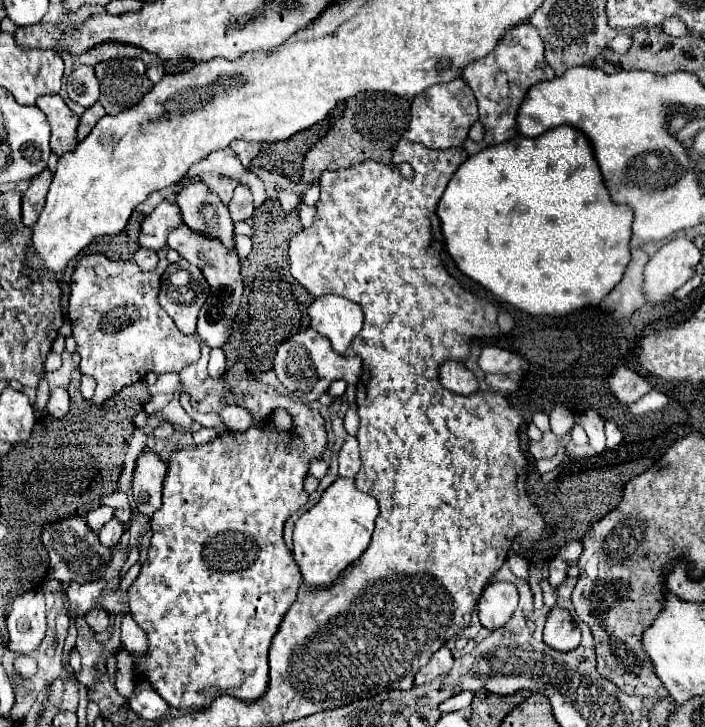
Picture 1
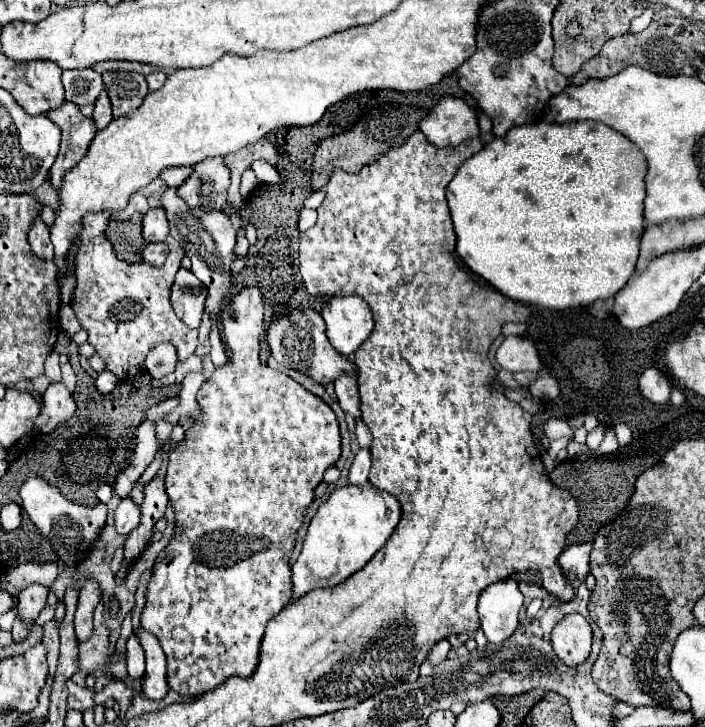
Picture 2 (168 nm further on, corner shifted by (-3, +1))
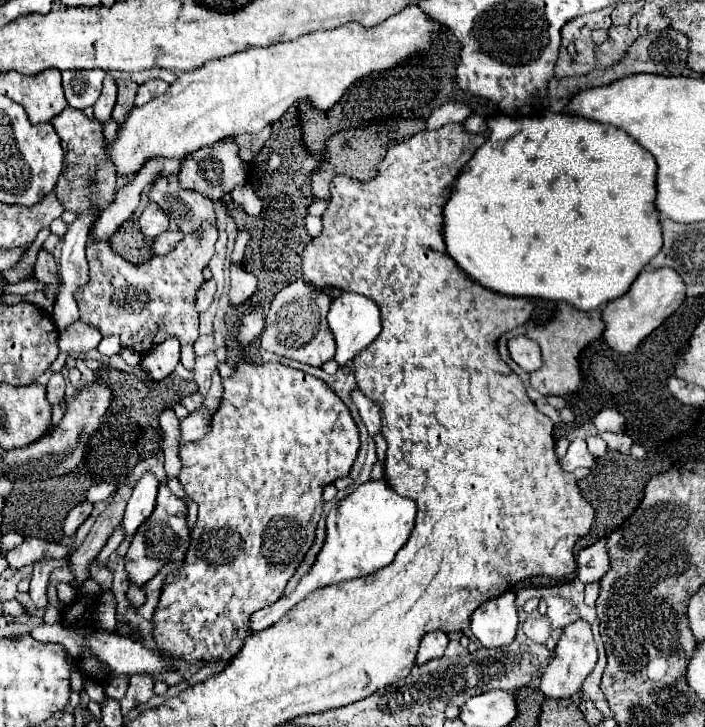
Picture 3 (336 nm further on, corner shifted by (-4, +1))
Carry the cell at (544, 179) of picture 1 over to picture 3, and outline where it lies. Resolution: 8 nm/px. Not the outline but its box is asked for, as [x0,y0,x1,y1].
[444,112,662,310]

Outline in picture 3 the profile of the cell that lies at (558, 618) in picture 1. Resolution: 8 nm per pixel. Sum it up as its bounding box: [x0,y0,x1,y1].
[540,620,598,698]

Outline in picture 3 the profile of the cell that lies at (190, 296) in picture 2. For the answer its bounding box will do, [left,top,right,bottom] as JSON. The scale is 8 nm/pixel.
[196,280,216,314]

